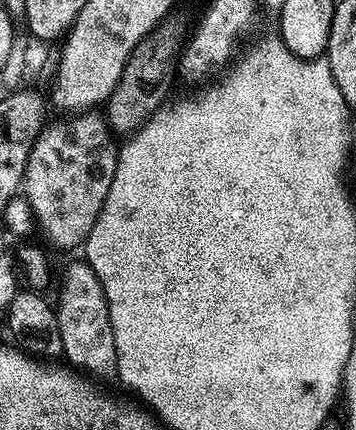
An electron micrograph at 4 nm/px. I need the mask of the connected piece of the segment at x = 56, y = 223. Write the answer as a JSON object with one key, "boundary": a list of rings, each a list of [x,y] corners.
{"boundary":[[[81,112],[74,118],[70,126],[50,121],[42,130],[29,153],[23,183],[36,229],[65,250],[80,247],[91,232],[103,200],[107,200],[119,149],[118,143],[113,143],[114,131],[100,113]]]}

